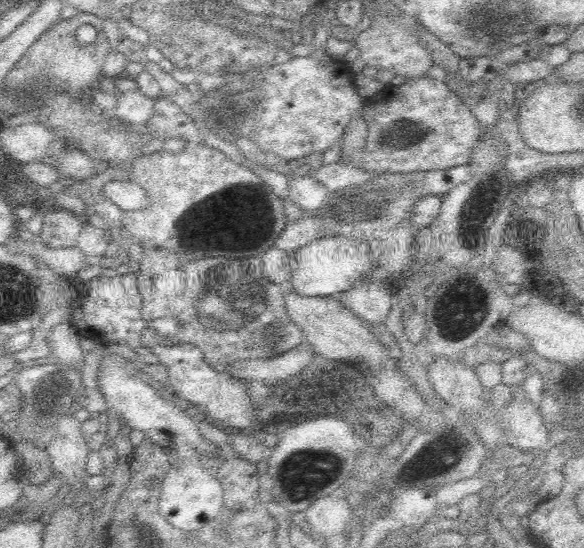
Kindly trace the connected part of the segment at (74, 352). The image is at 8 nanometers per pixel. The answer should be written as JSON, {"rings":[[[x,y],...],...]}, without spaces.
{"rings":[[[68,320],[60,323],[57,327],[52,327],[48,333],[48,339],[46,339],[52,352],[42,362],[52,361],[62,366],[74,365],[77,369],[83,359],[83,352],[79,343],[80,338],[81,335],[76,333]]]}

